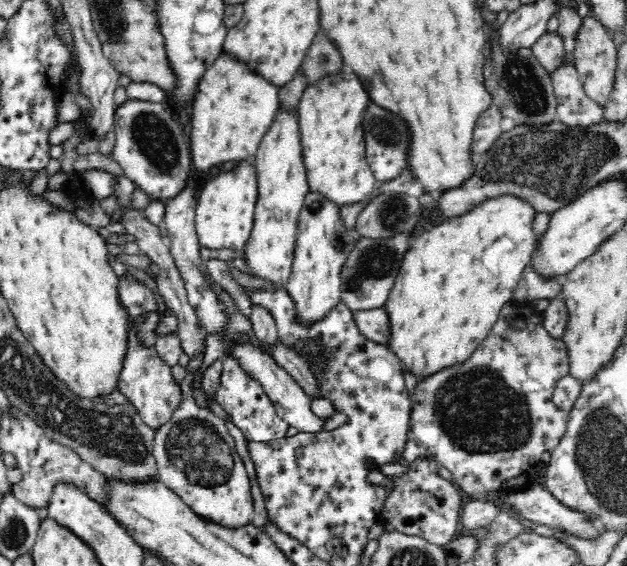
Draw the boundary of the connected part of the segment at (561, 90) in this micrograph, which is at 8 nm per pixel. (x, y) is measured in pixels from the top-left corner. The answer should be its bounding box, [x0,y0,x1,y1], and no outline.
[550,57,603,127]

